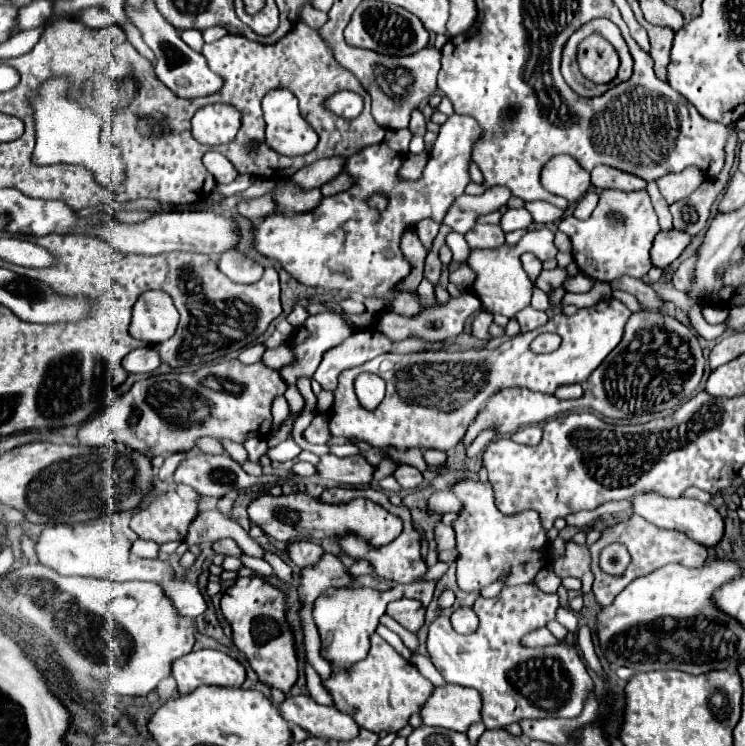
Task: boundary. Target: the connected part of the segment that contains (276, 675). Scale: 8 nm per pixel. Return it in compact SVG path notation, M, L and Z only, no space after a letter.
M260 576L236 578L236 582L224 590L220 608L232 626L232 642L248 658L260 682L286 694L298 680L298 660L294 654L292 632L284 618L284 594Z

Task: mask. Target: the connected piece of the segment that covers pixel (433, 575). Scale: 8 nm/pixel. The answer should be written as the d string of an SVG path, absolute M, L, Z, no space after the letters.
M437 562L435 565L428 567L427 572L422 576L420 581L426 582L435 580L438 581L448 569L448 563Z

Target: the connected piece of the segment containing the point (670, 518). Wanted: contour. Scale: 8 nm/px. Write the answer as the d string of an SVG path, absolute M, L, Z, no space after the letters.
M636 494L636 498L632 498L632 512L642 516L644 520L666 528L666 530L678 530L688 534L692 540L702 542L704 546L714 546L720 542L722 534L724 534L724 520L718 514L718 510L712 504L704 504L700 500L694 498L664 498L662 494Z

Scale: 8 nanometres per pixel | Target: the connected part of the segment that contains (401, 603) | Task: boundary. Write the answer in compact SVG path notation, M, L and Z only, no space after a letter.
M400 598L388 604L386 614L390 614L398 624L402 624L410 632L418 632L424 624L424 608L418 600Z

